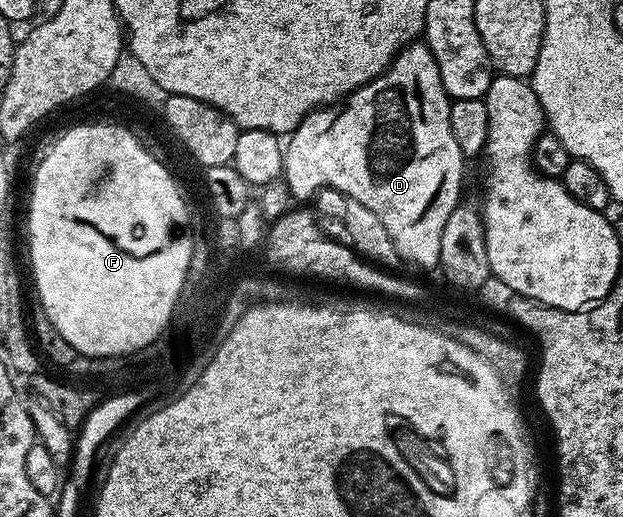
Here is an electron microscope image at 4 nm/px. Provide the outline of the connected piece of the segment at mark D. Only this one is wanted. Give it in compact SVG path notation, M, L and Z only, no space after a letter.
M424 43L406 45L380 76L345 98L346 106L339 113L334 107L316 109L289 134L284 145L282 172L292 197L300 199L321 189L335 189L343 193L344 198L359 201L380 217L403 262L411 261L422 269L433 265L435 268L440 262L440 235L444 235L444 223L448 223L448 215L452 215L464 197L464 158L452 135L450 103L432 51Z

